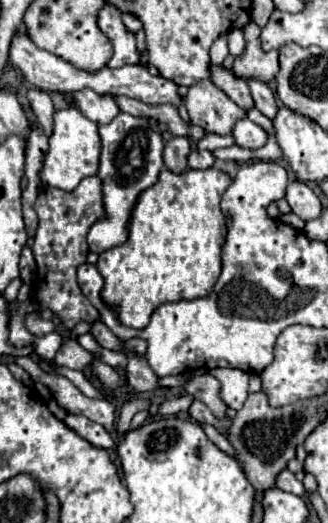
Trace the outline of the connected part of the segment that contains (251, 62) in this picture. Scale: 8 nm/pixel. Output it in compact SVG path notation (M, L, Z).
M249 21L245 27L241 27L241 31L245 35L247 47L245 53L237 57L231 67L233 75L241 79L257 79L263 83L273 81L279 71L279 53L277 51L261 53L261 45L259 45L261 27L255 21Z

